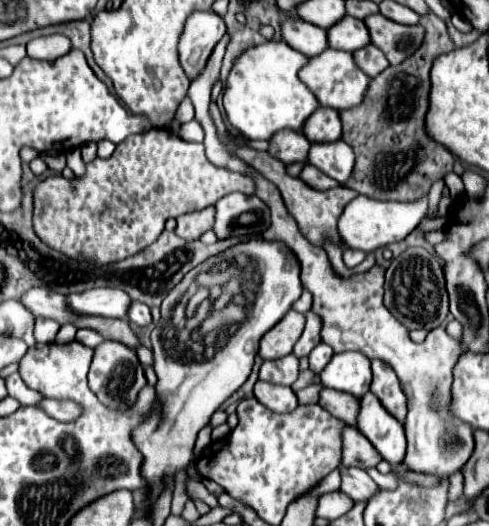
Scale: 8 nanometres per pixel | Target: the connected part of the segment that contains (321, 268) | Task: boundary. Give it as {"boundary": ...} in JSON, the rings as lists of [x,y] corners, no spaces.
{"boundary":[[[227,35],[217,43],[213,49],[205,71],[191,83],[189,87],[189,97],[195,105],[195,119],[201,123],[205,131],[205,151],[207,159],[213,165],[225,167],[235,173],[245,173],[247,177],[253,179],[255,183],[255,195],[267,203],[271,209],[271,225],[263,233],[265,239],[273,241],[285,241],[287,247],[297,255],[301,263],[301,281],[303,287],[313,295],[313,307],[311,311],[319,315],[321,319],[321,341],[331,345],[335,353],[343,351],[361,351],[369,359],[381,359],[387,365],[393,367],[401,381],[401,389],[407,397],[407,419],[405,419],[405,435],[407,435],[407,453],[403,463],[411,471],[419,473],[429,473],[429,475],[439,475],[439,477],[449,477],[455,471],[459,471],[471,457],[473,453],[473,431],[471,425],[463,425],[461,419],[457,419],[451,413],[451,383],[453,383],[453,367],[463,353],[463,347],[459,341],[455,341],[443,327],[433,329],[423,343],[413,343],[409,339],[409,331],[391,317],[387,307],[383,305],[383,275],[385,269],[381,265],[371,267],[367,273],[355,273],[351,277],[339,277],[329,259],[327,253],[311,245],[303,233],[297,227],[297,221],[287,213],[287,207],[283,205],[283,199],[279,195],[279,189],[271,181],[267,181],[261,173],[257,173],[251,165],[247,165],[243,159],[235,157],[225,143],[217,135],[217,127],[211,119],[209,113],[209,103],[211,103],[211,89],[219,81],[219,71],[221,71],[221,61],[227,45]]]}

